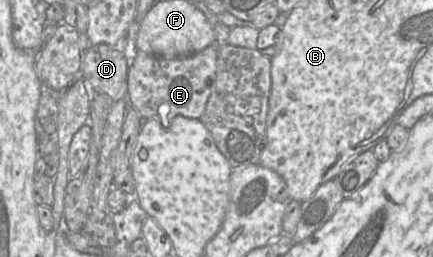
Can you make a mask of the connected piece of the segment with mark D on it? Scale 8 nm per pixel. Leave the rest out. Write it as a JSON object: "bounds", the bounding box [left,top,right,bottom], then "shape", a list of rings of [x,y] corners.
{"bounds":[80,45,129,101],"shape":[[[95,45],[83,51],[80,77],[114,101],[127,99],[129,65],[123,51]]]}

